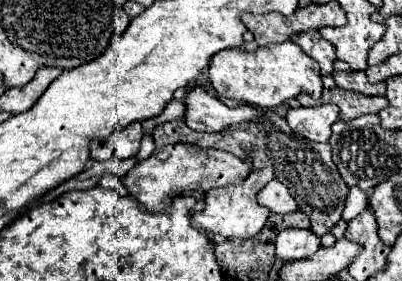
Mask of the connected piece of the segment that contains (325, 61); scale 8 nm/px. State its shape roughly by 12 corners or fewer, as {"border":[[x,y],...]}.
{"border":[[318,31],[292,37],[312,59],[322,75],[334,71],[336,51]]}

